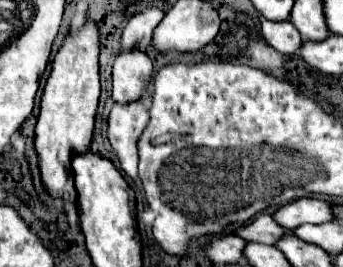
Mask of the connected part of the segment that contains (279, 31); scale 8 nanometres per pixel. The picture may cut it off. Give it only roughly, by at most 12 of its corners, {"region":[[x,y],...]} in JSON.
{"region":[[262,17],[262,35],[276,51],[296,55],[302,37],[290,21]]}

